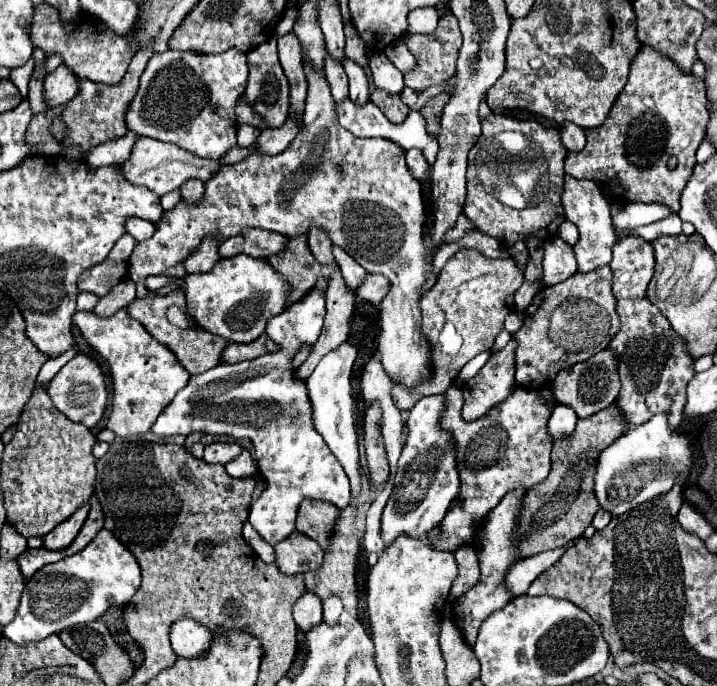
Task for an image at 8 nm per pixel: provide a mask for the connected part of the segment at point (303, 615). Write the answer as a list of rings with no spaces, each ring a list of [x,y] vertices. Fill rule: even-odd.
[[[306,590],[300,596],[300,600],[296,600],[294,620],[300,626],[300,630],[308,630],[308,626],[316,626],[316,622],[322,620],[322,602],[314,592]]]

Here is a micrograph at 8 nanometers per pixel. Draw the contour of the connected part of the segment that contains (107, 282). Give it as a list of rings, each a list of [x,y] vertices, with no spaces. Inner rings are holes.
[[[122,236],[108,258],[94,266],[92,270],[84,270],[78,278],[78,290],[94,292],[96,296],[106,296],[116,284],[128,278],[128,260],[136,246],[136,240],[132,236]]]

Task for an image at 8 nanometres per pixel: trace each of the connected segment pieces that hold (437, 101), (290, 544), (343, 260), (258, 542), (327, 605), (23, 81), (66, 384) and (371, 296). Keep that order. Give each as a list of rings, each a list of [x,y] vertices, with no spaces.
[[[442,92],[442,94],[430,98],[430,100],[426,102],[426,106],[420,108],[420,114],[426,118],[428,134],[432,134],[432,136],[438,134],[438,130],[440,130],[440,128],[438,128],[438,126],[440,126],[440,114],[442,114],[442,108],[446,106],[448,98],[450,98],[450,94],[448,94],[448,92]]]
[[[294,530],[284,542],[278,542],[274,550],[276,550],[276,566],[284,574],[316,570],[316,566],[320,566],[320,560],[324,558],[322,548],[312,538],[308,538],[298,530]]]
[[[332,244],[332,254],[334,254],[336,264],[340,266],[340,272],[342,272],[344,280],[348,282],[348,288],[354,290],[354,286],[360,284],[360,278],[364,278],[366,270],[364,270],[362,266],[358,266],[358,264],[354,262],[354,258],[350,258],[344,250],[340,250],[340,246],[334,246],[334,244]]]
[[[248,522],[244,526],[244,540],[248,542],[248,546],[252,546],[252,550],[256,552],[256,556],[264,562],[274,562],[274,550],[270,544],[266,544],[258,534],[256,530]]]
[[[336,594],[328,596],[324,600],[324,620],[332,624],[332,622],[336,622],[336,618],[340,614],[342,614],[342,600],[340,600],[340,596],[336,596]]]
[[[30,58],[24,66],[10,70],[8,80],[18,88],[18,92],[22,94],[22,98],[26,98],[26,94],[28,94],[28,82],[30,82],[32,72],[34,72],[34,58]]]
[[[78,354],[66,366],[62,366],[62,370],[50,380],[48,394],[50,394],[52,402],[56,404],[56,408],[66,418],[70,418],[72,422],[80,422],[88,428],[92,428],[100,422],[100,418],[104,416],[104,410],[106,410],[106,402],[108,402],[108,390],[106,390],[102,370],[92,358],[88,358],[84,354]]]
[[[366,274],[364,282],[356,288],[356,296],[372,304],[382,302],[384,294],[388,294],[388,280],[380,274]]]

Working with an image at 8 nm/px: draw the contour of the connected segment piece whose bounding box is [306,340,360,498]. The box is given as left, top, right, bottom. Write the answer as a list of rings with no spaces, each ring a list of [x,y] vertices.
[[[346,340],[340,348],[326,354],[320,364],[316,366],[314,374],[306,380],[308,398],[312,402],[312,420],[316,430],[322,434],[330,450],[336,454],[340,464],[344,466],[350,484],[352,484],[352,496],[358,498],[360,492],[360,456],[358,456],[358,434],[354,430],[352,420],[352,366],[356,360],[356,348]]]

